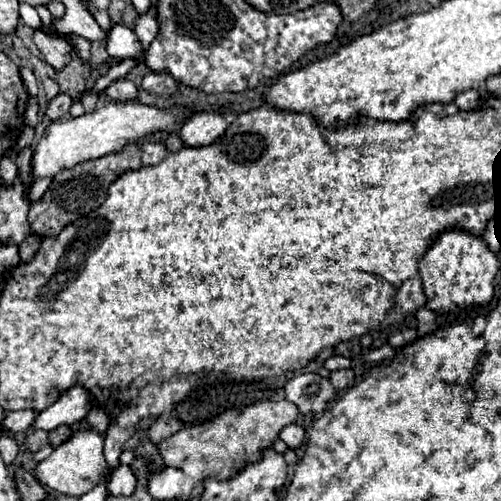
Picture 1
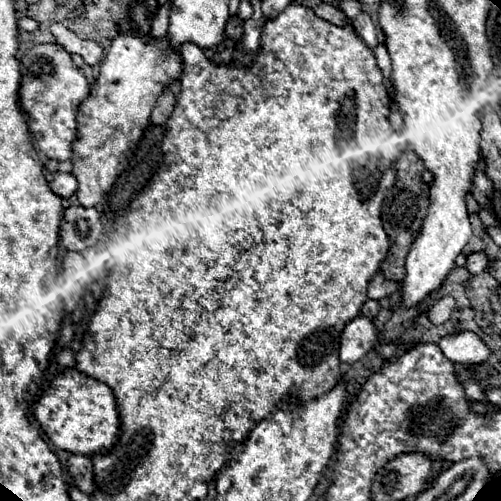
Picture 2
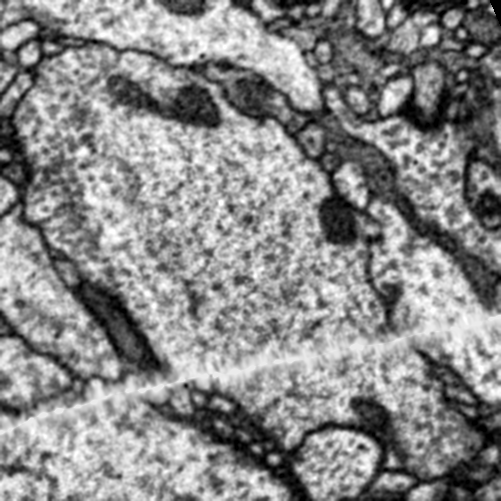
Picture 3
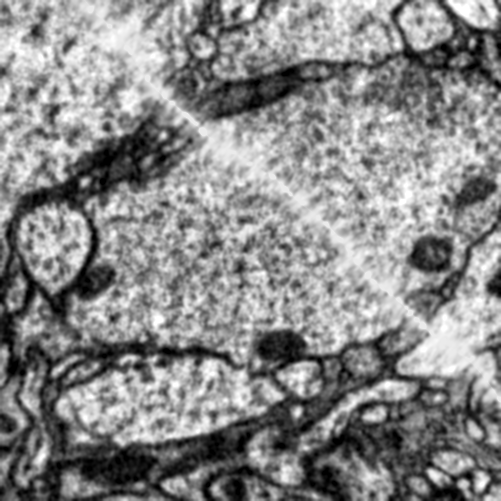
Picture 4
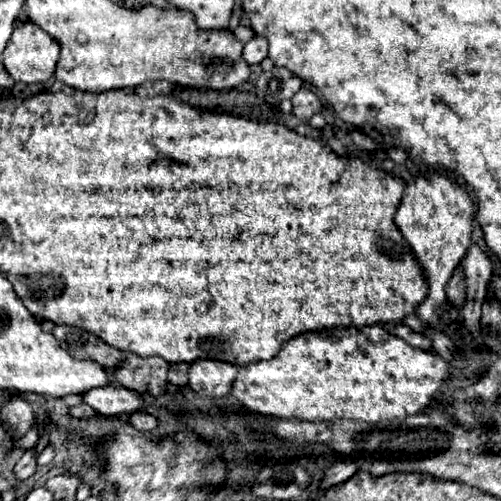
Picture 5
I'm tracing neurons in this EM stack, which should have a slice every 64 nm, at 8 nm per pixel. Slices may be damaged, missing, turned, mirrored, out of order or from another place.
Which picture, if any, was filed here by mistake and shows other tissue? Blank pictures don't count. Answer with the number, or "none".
none

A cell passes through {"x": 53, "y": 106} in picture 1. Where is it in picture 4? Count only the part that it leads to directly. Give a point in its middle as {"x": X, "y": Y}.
{"x": 431, "y": 398}

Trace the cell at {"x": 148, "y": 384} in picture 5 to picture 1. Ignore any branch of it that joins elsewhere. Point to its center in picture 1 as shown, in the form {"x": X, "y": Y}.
{"x": 151, "y": 152}

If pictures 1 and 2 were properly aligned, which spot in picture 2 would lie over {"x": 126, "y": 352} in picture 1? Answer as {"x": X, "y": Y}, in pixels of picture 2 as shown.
{"x": 245, "y": 130}

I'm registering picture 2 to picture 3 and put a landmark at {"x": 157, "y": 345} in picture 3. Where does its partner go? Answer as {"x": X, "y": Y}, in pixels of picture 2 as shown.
{"x": 126, "y": 228}

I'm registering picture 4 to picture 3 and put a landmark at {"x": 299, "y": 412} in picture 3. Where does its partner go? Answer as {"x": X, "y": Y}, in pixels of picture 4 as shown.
{"x": 116, "y": 223}

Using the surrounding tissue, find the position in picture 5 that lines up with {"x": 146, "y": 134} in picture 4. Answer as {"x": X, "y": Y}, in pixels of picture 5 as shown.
{"x": 331, "y": 117}

